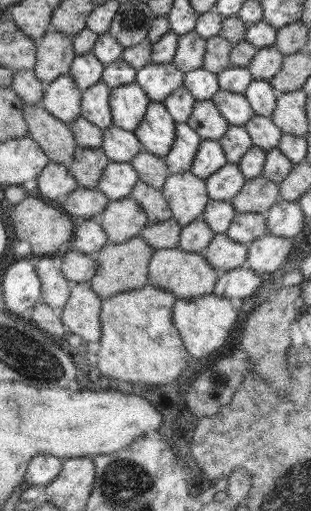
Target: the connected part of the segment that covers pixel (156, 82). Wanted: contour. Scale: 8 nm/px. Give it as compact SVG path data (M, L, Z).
M150 62L136 72L136 83L155 102L163 102L176 88L182 86L184 72L172 62L157 64Z

